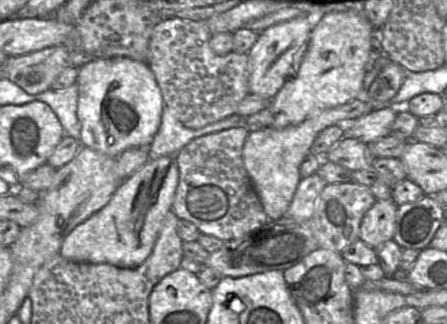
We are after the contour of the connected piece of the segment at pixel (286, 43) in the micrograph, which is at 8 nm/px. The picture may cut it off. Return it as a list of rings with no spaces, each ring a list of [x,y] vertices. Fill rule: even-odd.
[[[299,16],[287,22],[268,27],[258,34],[248,54],[249,90],[251,94],[273,99],[289,78],[306,47],[312,31],[311,16]]]

